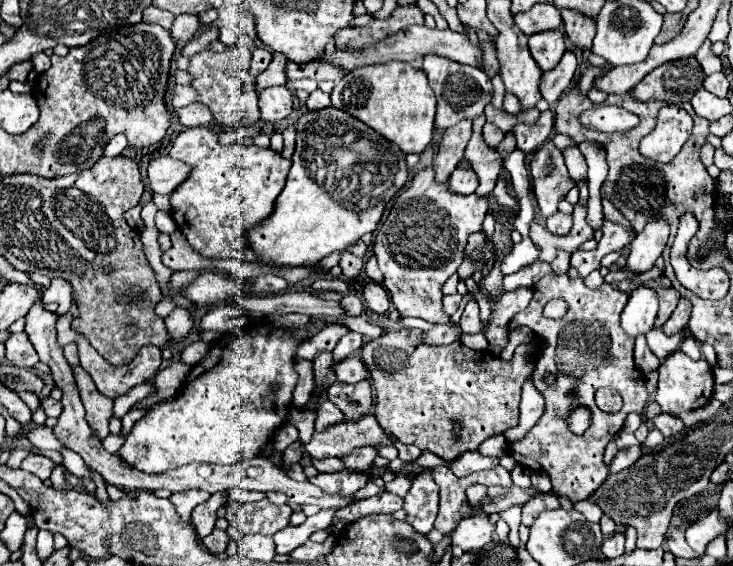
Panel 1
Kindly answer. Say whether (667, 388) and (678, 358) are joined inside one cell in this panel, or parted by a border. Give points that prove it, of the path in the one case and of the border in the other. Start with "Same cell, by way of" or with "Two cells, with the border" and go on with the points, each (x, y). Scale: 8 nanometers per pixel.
Same cell, by way of (677, 378)

